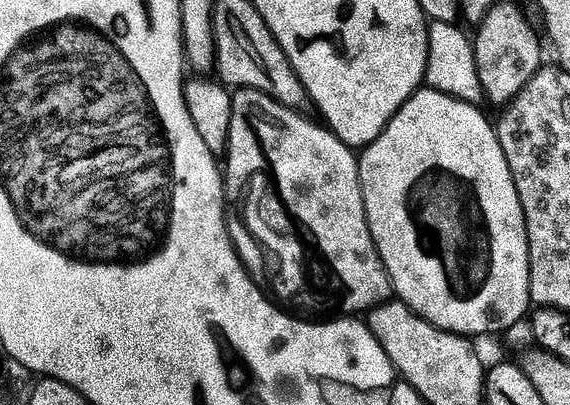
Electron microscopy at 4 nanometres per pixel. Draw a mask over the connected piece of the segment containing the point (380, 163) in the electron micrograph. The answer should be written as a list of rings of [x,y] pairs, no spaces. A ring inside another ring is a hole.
[[[419,90],[393,115],[392,122],[383,130],[381,137],[364,149],[359,156],[361,189],[365,199],[369,229],[381,255],[381,261],[385,264],[387,274],[393,283],[394,293],[399,297],[400,303],[406,304],[424,320],[430,320],[436,328],[442,328],[445,332],[456,332],[458,336],[466,338],[485,336],[488,332],[504,334],[516,323],[524,321],[531,308],[529,243],[523,206],[519,202],[519,190],[515,190],[515,178],[511,178],[511,166],[507,166],[501,137],[497,135],[497,129],[491,120],[489,124],[488,118],[479,109],[481,108],[476,103],[457,100],[455,97],[432,90]]]

